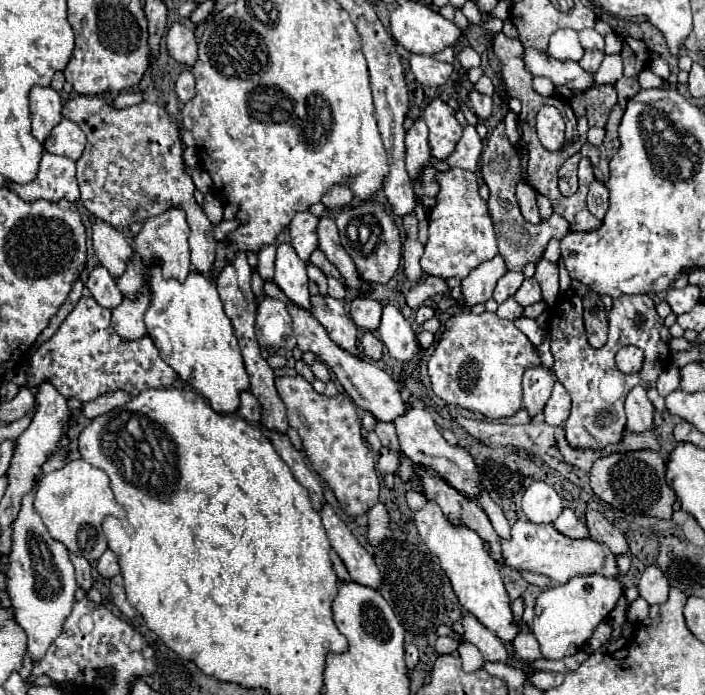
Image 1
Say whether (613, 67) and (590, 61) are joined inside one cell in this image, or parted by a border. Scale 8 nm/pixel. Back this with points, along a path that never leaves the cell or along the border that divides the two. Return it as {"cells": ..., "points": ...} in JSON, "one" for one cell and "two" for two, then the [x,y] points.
{"cells":"two","points":[[594,73],[597,72],[599,66],[601,66],[602,61],[604,60],[604,57],[606,55]]}

